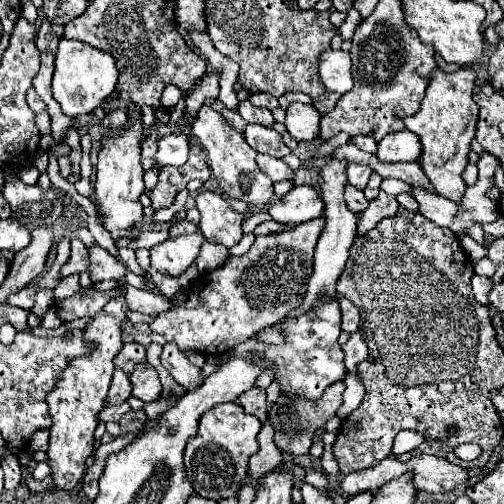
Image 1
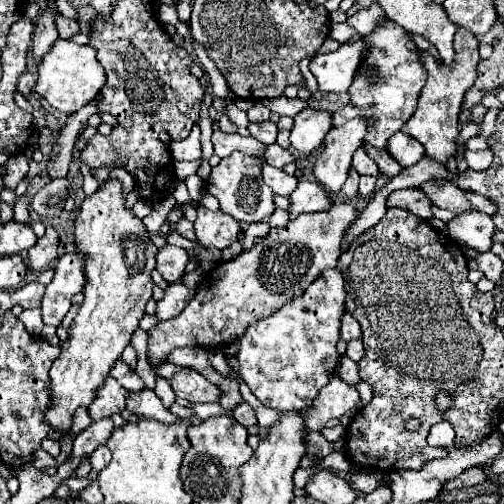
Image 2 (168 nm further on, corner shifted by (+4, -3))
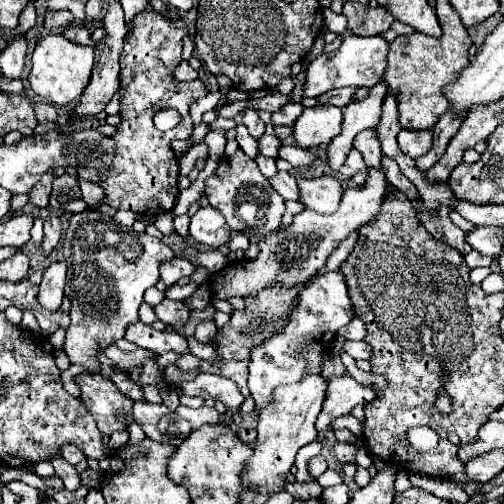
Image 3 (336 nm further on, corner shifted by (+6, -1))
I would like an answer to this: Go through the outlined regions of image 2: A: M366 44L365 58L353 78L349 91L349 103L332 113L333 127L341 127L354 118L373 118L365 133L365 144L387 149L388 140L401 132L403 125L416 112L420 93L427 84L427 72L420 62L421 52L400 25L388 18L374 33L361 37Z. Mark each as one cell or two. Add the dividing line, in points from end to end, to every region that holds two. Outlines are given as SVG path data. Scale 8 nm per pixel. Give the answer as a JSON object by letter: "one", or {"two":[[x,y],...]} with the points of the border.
{"A":"one"}

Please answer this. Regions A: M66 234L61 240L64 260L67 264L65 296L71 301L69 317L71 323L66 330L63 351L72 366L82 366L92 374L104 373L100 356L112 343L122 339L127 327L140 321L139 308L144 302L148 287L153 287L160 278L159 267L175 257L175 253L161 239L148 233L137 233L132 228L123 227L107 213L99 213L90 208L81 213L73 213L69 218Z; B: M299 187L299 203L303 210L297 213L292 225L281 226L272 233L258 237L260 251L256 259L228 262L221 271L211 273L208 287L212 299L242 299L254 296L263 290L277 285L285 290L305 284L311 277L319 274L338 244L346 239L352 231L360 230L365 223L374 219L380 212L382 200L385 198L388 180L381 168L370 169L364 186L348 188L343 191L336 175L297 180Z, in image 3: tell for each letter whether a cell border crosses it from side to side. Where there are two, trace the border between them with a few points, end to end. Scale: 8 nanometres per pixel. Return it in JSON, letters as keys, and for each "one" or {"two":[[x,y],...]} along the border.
{"A":"one","B":{"two":[[343,191],[340,195],[337,209],[334,212],[320,213],[310,209],[303,210]]}}

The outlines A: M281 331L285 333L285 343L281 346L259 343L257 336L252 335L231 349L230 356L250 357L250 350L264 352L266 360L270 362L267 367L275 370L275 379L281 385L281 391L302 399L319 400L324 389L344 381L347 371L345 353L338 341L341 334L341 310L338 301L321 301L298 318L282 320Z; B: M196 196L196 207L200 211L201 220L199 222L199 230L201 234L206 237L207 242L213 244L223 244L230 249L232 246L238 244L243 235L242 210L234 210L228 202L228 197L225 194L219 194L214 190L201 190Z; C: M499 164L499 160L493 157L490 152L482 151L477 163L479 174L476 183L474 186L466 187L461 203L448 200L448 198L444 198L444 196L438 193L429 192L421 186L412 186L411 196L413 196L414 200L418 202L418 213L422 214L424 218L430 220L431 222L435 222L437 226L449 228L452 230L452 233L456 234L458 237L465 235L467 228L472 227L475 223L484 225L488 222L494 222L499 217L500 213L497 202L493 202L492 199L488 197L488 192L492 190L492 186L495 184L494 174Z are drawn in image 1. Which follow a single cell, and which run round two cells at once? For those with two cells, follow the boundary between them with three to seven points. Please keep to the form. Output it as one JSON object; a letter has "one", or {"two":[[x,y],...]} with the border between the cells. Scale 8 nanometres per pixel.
{"A":"one","B":"one","C":"one"}

